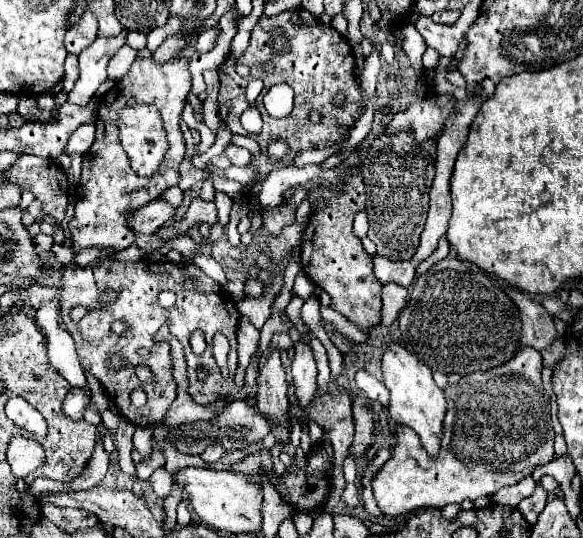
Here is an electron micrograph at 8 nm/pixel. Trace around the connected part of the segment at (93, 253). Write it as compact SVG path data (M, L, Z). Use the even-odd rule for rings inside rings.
M85 248L79 251L74 257L72 264L79 267L86 267L89 263L93 262L99 257L108 256L114 254L116 251L103 250L99 248Z

